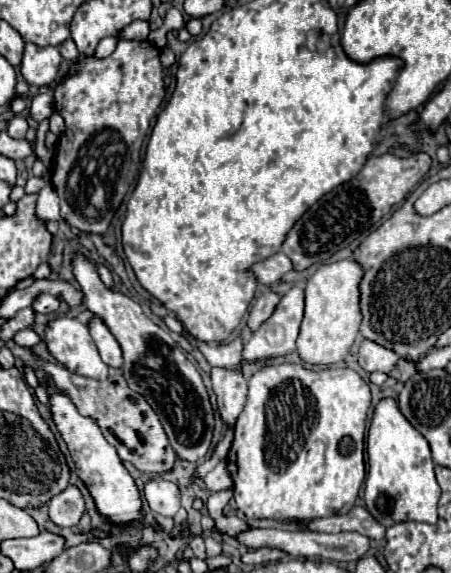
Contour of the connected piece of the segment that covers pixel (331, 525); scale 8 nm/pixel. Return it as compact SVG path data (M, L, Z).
M352 508L346 516L328 516L328 518L318 518L308 524L310 530L314 532L358 532L364 534L372 540L382 540L384 538L384 526L374 520L374 516L366 508Z

